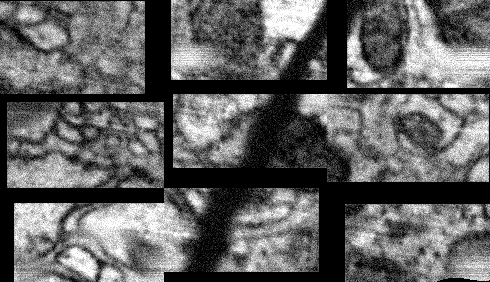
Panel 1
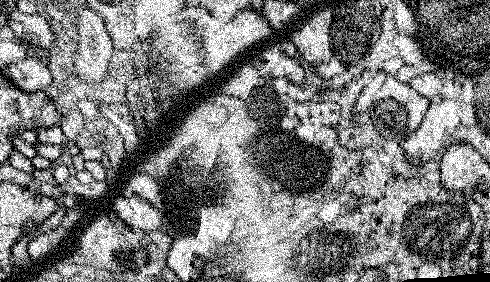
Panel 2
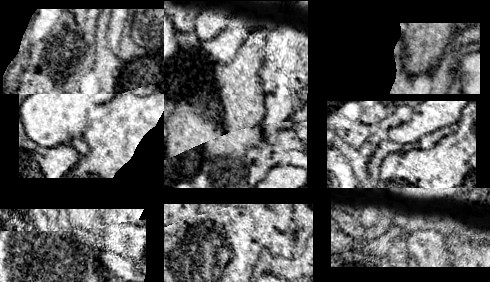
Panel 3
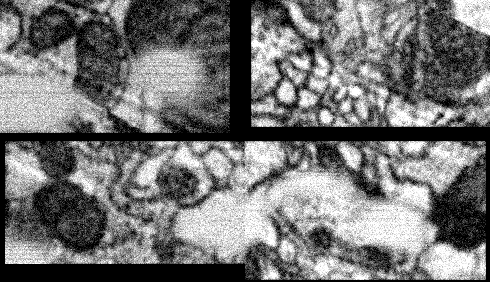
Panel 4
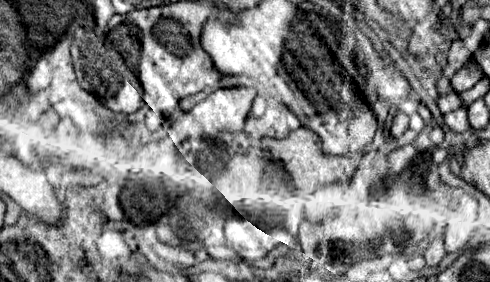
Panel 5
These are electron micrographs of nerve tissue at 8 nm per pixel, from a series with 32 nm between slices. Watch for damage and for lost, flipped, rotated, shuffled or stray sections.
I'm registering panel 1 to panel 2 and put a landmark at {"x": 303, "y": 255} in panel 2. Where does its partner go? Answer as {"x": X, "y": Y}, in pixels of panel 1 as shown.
{"x": 304, "y": 250}

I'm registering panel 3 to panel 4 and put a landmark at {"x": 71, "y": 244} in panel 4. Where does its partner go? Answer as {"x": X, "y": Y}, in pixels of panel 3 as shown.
{"x": 125, "y": 64}

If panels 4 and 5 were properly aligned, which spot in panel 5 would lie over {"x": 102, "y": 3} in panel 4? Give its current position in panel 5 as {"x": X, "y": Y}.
{"x": 121, "y": 4}

